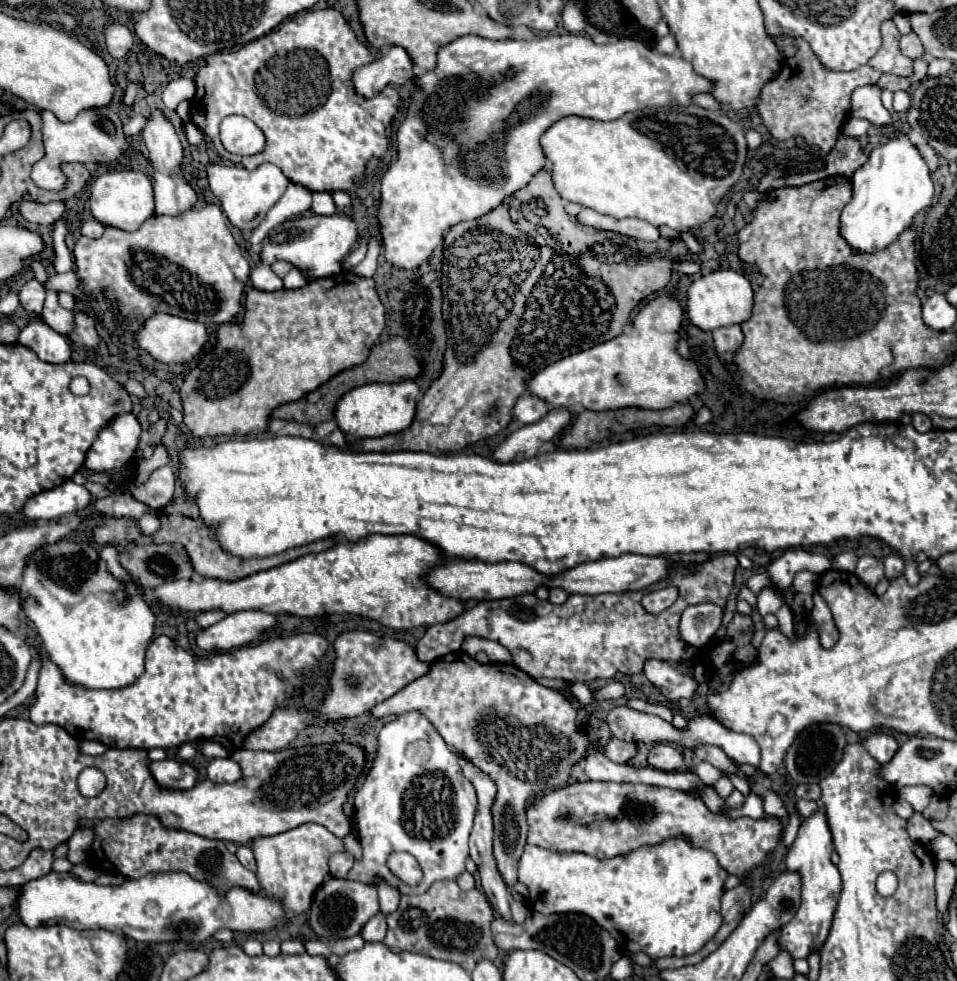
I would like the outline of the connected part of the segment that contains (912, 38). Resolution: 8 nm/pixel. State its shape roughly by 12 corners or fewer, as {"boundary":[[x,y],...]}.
{"boundary":[[915,33],[901,37],[901,51],[909,59],[925,57]]}

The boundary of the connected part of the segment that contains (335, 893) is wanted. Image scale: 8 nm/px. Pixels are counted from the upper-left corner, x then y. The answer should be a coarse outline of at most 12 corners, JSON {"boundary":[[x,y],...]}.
{"boundary":[[332,877],[313,895],[321,939],[357,935],[377,913],[373,885]]}

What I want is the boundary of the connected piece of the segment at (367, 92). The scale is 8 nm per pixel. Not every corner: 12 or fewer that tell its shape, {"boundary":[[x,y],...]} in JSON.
{"boundary":[[391,45],[353,71],[353,89],[375,97],[413,79],[403,47]]}

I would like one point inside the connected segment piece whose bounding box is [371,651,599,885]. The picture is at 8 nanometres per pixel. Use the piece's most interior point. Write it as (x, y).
(524, 736)

